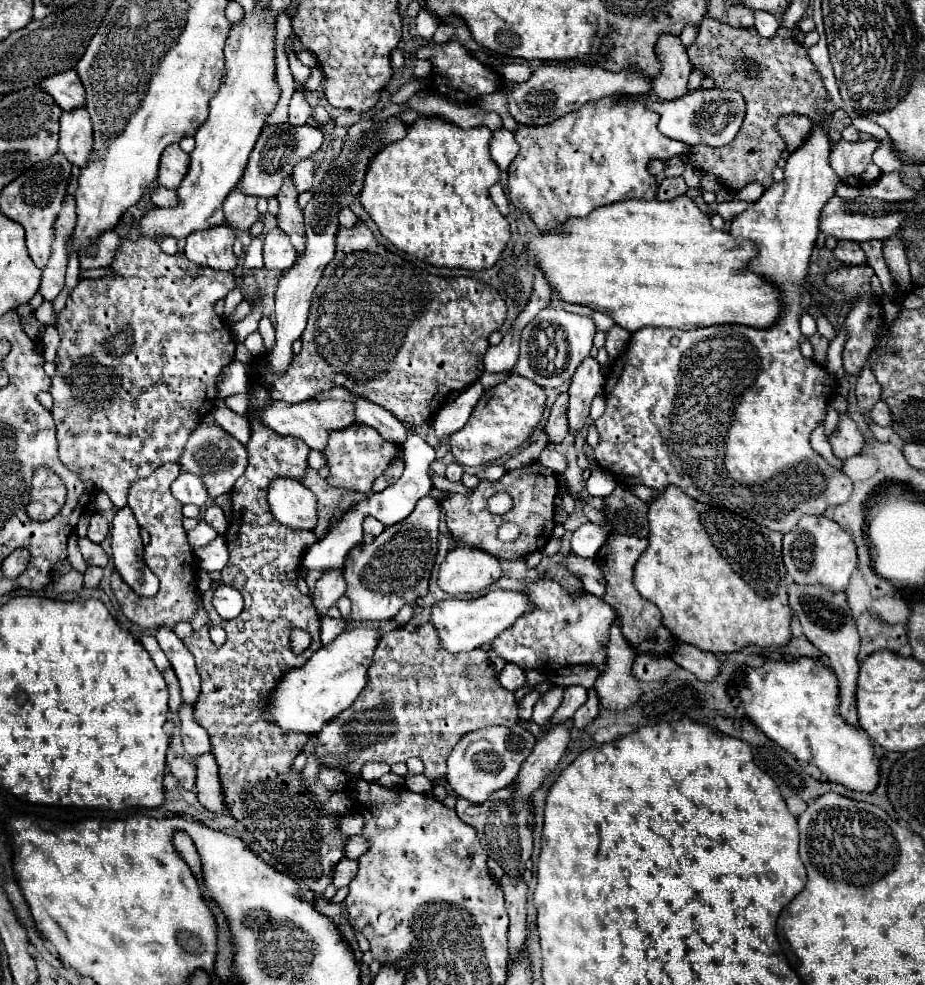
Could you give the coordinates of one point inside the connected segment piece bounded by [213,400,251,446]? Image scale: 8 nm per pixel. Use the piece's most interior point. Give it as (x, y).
(236, 425)

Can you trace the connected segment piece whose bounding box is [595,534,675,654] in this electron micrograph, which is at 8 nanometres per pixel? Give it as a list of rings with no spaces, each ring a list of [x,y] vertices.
[[[615,534],[611,536],[597,552],[595,562],[599,564],[605,580],[607,580],[607,590],[605,590],[605,602],[611,604],[611,608],[617,612],[621,630],[625,638],[629,640],[631,646],[637,648],[637,652],[657,652],[657,654],[671,654],[673,652],[673,634],[661,624],[661,612],[653,602],[643,600],[643,596],[633,588],[633,566],[641,552],[647,548],[645,538],[635,538],[635,536],[621,536]]]

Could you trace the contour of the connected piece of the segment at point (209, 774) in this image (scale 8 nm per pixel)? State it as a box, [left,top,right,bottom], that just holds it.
[195,754,229,814]

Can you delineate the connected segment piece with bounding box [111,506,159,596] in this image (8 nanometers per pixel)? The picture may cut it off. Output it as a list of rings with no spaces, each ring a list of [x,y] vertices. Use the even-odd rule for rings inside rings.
[[[127,506],[117,510],[113,518],[113,564],[121,578],[139,594],[139,596],[155,596],[159,590],[157,576],[145,568],[143,560],[143,542],[139,536],[139,524],[133,516],[133,510]]]

